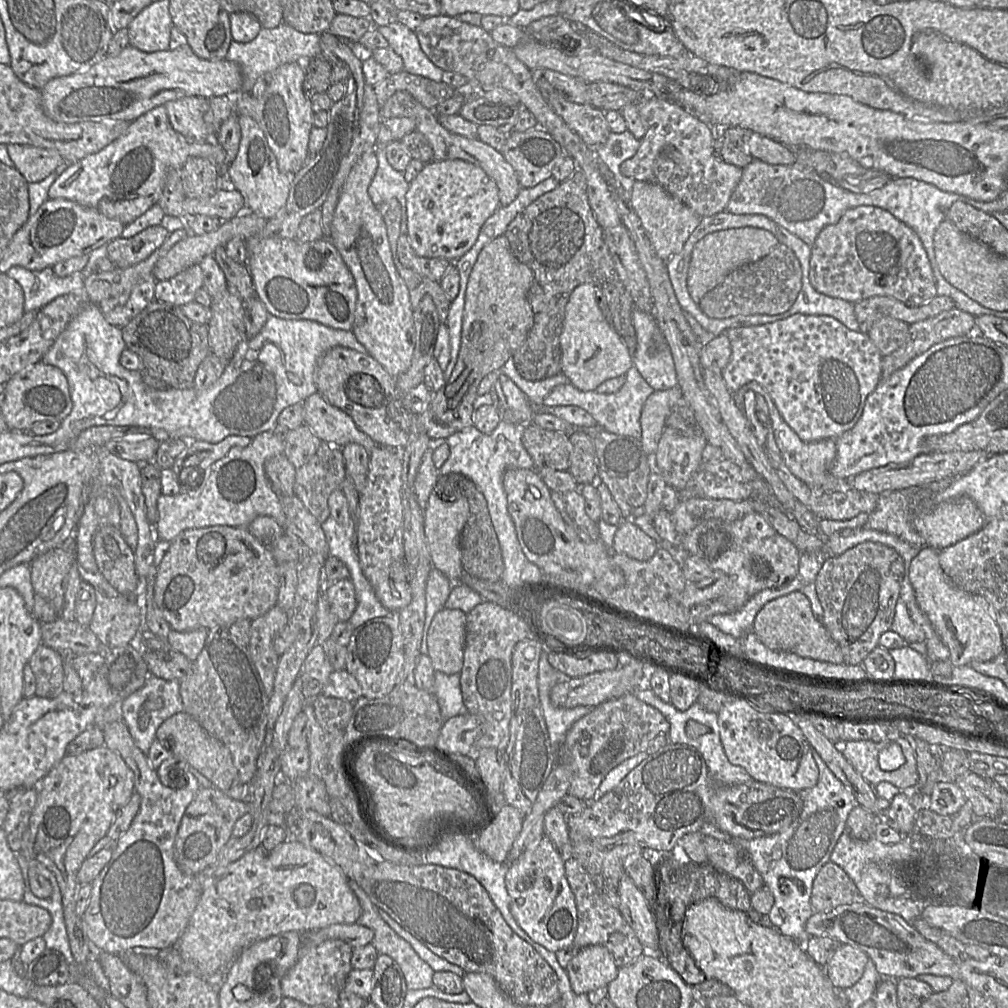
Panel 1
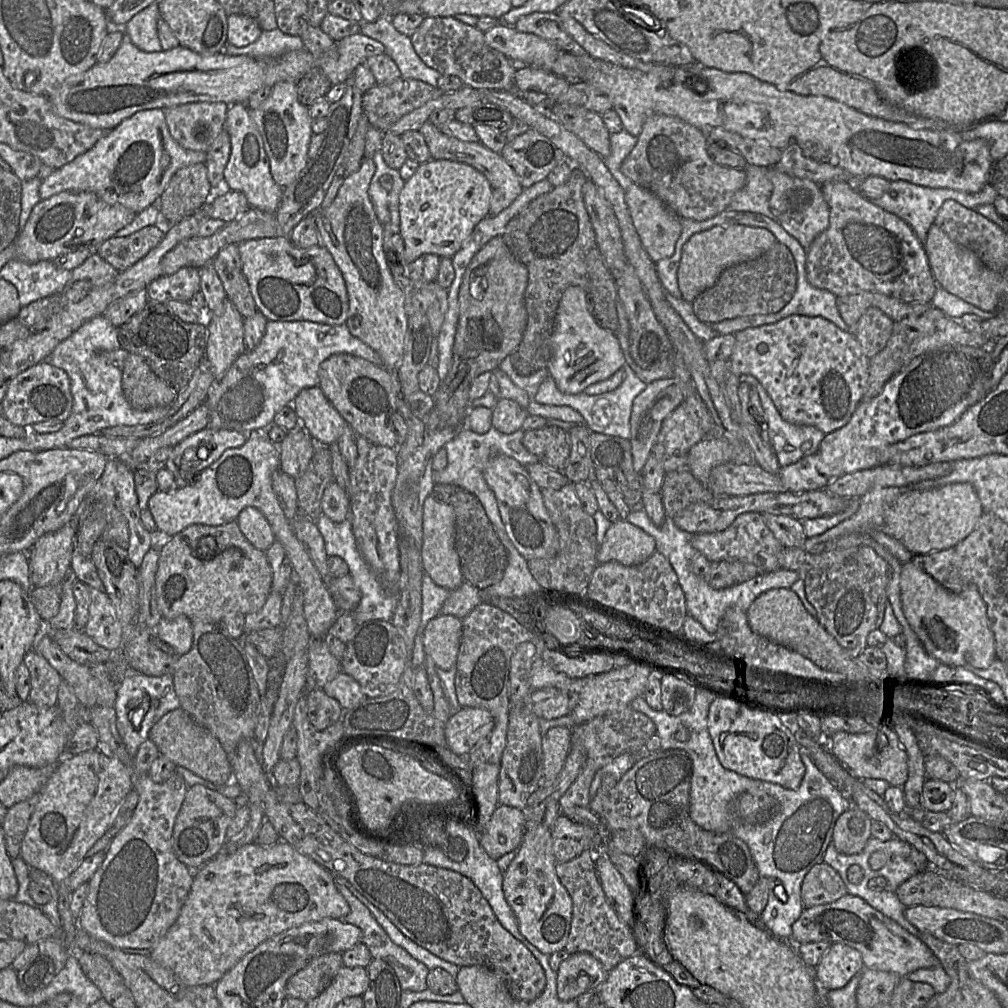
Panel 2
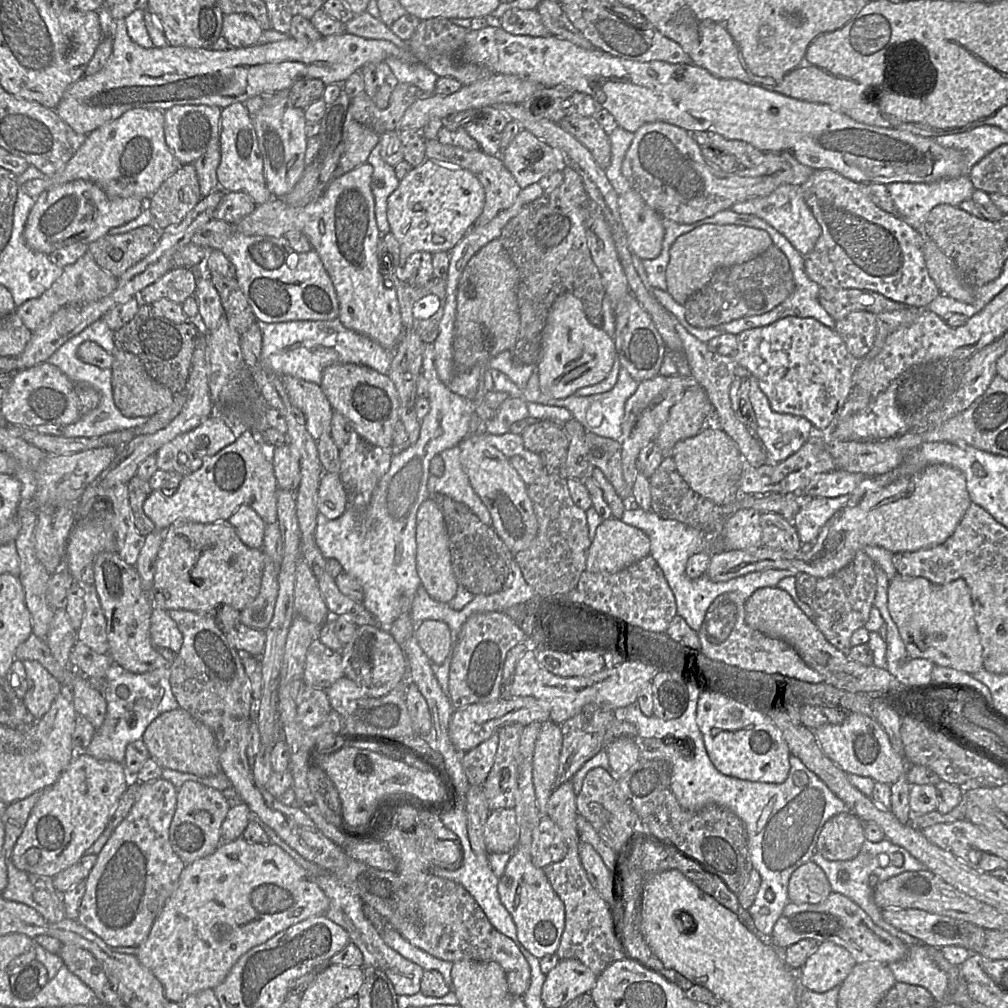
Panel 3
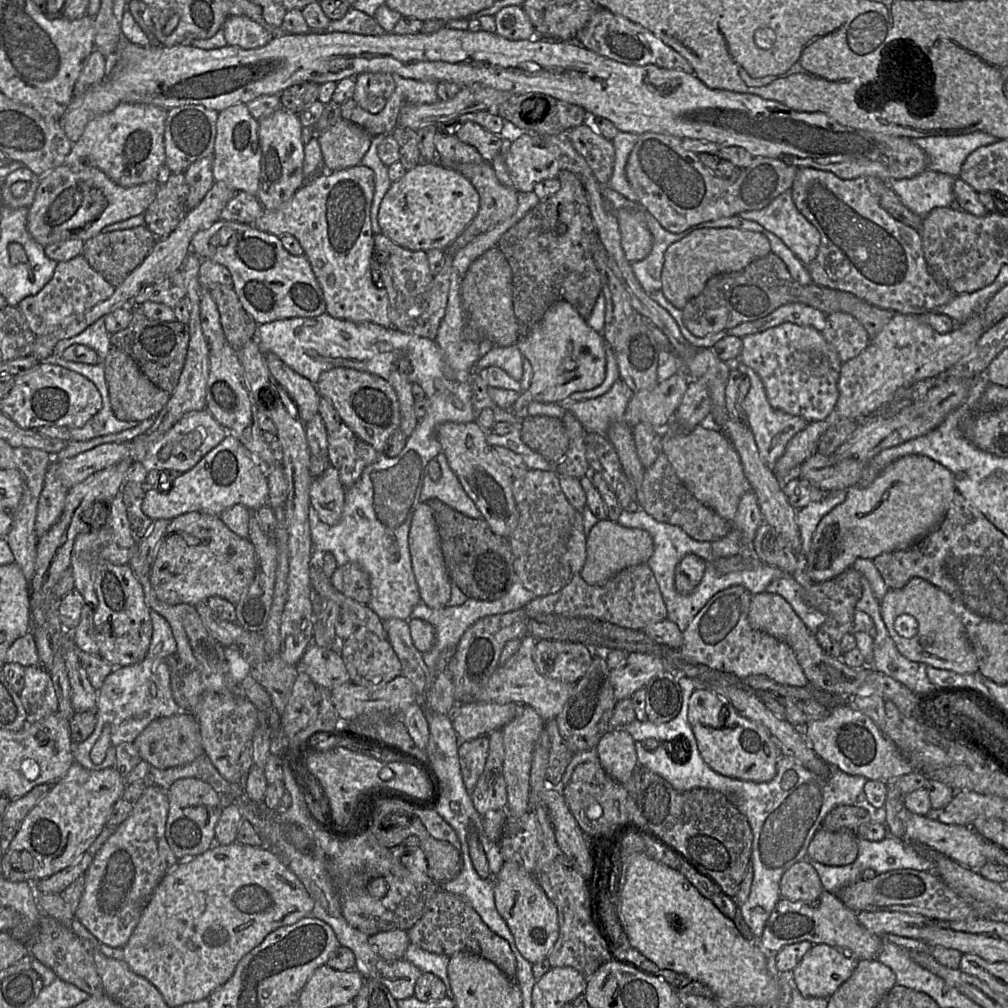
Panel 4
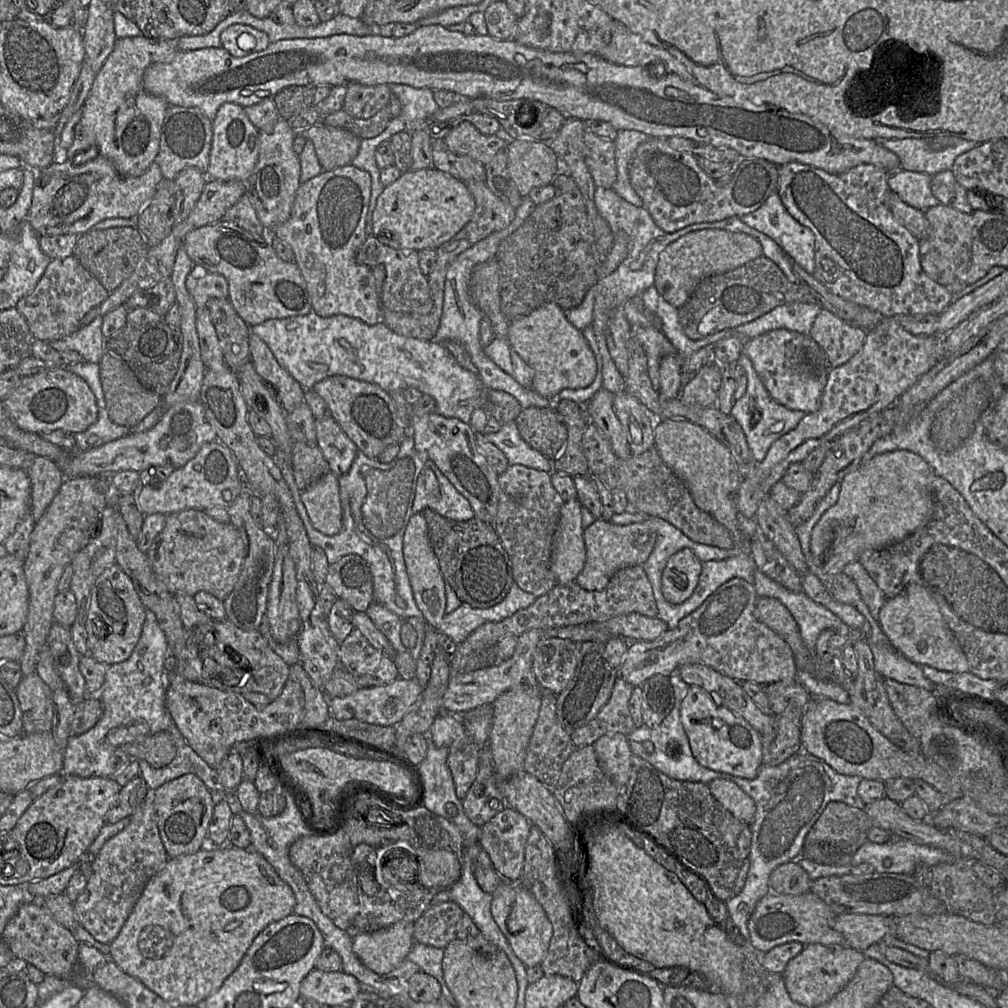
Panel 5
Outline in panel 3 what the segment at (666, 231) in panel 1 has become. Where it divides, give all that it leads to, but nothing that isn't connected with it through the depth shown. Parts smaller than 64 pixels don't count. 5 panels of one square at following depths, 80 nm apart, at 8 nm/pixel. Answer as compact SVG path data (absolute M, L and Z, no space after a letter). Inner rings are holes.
M632 188L618 197L618 210L630 251L641 260L656 258L665 234L662 217Z

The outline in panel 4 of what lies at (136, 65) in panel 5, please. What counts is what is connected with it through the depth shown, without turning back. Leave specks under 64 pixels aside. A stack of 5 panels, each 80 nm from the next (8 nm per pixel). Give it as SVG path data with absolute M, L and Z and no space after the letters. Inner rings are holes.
M121 103L114 110L109 113L101 114L91 119L85 126L82 135L79 139L72 144L69 154L66 156L64 164L67 166L92 166L101 170L109 179L115 184L122 187L132 187L140 184L144 184L150 181L157 180L160 184L160 179L165 175L164 163L165 163L165 151L163 144L164 125L167 117L166 109L148 104L132 104L132 103Z

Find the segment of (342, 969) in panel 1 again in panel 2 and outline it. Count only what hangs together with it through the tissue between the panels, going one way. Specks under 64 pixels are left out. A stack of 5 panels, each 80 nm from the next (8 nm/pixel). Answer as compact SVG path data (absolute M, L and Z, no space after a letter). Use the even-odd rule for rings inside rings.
M331 952L313 959L287 980L286 995L305 1002L316 998L341 967L341 952Z

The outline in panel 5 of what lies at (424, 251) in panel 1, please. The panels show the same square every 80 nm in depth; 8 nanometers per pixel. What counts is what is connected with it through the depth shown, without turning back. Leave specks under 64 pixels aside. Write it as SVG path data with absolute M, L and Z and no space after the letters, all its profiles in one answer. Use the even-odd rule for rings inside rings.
M434 167L408 170L379 195L372 215L372 234L394 249L437 249L472 218L475 201L466 183Z

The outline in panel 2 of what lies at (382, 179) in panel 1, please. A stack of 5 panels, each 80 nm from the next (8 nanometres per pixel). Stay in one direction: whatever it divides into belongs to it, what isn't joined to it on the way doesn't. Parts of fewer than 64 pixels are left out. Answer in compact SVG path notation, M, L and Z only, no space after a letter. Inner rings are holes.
M381 149L373 154L372 159L376 169L368 188L368 194L374 206L374 211L382 225L389 224L393 234L399 233L399 195L405 181L401 178L397 169L392 169L386 164ZM382 176L391 178L392 186L390 191L381 186L380 178Z

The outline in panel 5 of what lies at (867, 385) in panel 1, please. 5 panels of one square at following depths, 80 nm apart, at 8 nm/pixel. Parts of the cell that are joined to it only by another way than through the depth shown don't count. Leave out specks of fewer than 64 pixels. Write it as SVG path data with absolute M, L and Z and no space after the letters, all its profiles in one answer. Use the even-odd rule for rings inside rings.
M776 329L745 339L742 347L774 401L805 414L819 409L831 367L824 350L809 334Z

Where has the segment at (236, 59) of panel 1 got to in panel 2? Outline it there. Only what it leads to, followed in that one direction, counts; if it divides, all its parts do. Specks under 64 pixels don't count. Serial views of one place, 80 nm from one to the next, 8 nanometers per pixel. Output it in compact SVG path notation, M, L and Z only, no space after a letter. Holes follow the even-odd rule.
M275 28L270 31L262 31L255 42L245 47L236 47L227 43L225 54L275 59L287 52L303 49L304 45L300 36L291 36L283 33L279 28Z

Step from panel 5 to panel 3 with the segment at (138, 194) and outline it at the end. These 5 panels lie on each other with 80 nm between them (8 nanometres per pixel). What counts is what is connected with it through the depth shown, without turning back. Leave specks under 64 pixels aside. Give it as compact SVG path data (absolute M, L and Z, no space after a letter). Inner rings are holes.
M70 181L44 190L35 199L25 223L24 239L30 249L46 255L76 242L87 245L108 234L111 228L138 217L146 202L133 197L109 197L90 181Z

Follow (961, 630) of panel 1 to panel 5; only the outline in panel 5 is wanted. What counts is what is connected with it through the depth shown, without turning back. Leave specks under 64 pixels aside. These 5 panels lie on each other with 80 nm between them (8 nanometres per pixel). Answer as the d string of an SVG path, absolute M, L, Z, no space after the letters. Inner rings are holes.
M912 583L897 596L885 599L877 620L890 643L911 662L940 671L969 671L965 653L940 612L937 602L924 587Z

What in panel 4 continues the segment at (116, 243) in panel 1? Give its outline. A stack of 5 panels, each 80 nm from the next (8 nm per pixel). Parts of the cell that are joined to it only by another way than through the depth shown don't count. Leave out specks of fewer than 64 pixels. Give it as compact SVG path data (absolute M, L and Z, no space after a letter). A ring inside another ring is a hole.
M144 225L108 233L100 232L96 236L83 242L81 256L83 256L90 267L98 272L108 283L117 287L142 263L156 242L157 240L153 234Z

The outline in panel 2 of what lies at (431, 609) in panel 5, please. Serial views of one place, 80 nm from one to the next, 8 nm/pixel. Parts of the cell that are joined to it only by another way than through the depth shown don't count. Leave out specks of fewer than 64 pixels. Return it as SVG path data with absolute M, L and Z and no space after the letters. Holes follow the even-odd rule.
M429 495L423 505L421 563L425 574L449 591L458 588L463 580L459 555L455 548L455 512L451 505L438 502Z

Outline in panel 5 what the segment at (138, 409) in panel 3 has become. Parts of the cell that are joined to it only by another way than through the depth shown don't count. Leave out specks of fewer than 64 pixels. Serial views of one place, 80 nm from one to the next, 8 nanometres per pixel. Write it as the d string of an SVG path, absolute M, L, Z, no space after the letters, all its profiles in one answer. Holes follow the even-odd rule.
M106 352L98 364L108 416L113 423L131 429L161 404L163 396L145 388L120 358Z

